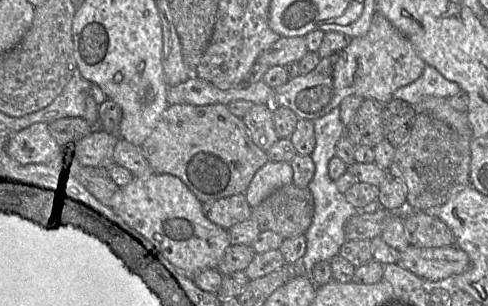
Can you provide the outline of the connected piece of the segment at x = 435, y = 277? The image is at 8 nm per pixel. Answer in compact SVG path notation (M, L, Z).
M410 245L399 252L398 263L427 283L441 283L471 266L469 256L457 245L433 248Z

